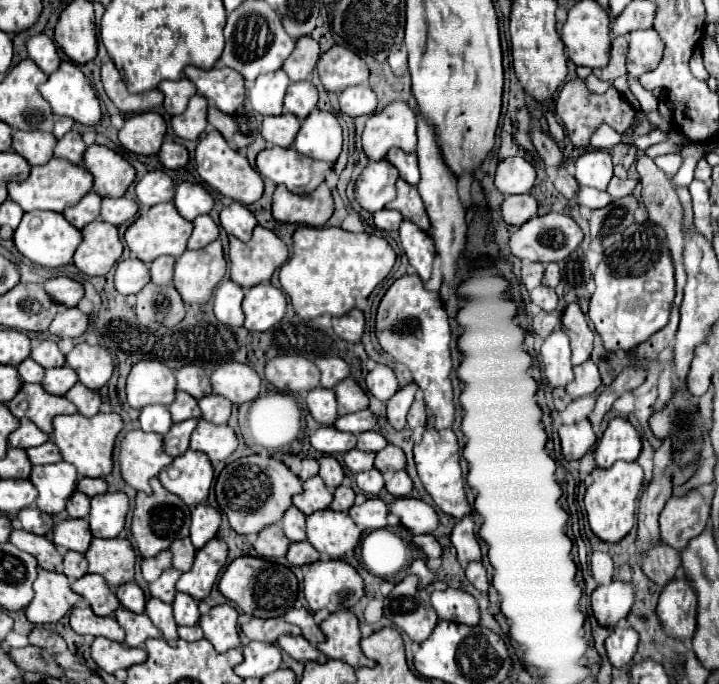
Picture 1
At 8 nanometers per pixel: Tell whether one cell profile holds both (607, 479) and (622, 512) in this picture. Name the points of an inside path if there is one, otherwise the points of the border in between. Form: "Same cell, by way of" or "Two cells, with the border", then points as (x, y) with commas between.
Same cell, by way of (608, 497), (612, 509)

